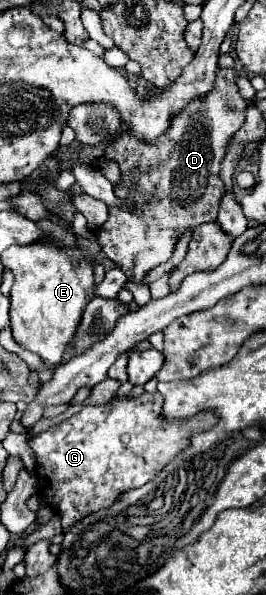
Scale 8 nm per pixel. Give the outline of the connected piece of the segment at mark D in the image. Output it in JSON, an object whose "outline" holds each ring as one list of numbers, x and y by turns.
{"outline":[[218,68,214,88,192,100,178,116,170,120,170,126,156,142,142,142,130,130,122,132,114,142,106,146,106,158,112,158,120,166,120,182,114,184,114,194,126,200,124,206,108,208,108,220,96,230,96,242,102,246,106,256,128,256,132,258,130,266,130,280,142,284,146,272,154,266,168,262,178,240,184,236,186,230,194,230,204,222,214,222,218,216,218,204,224,196,226,188,220,180,220,162,224,158,226,144,230,136,244,124,246,120,246,100,242,100,238,86,236,86,236,72,234,68]]}

